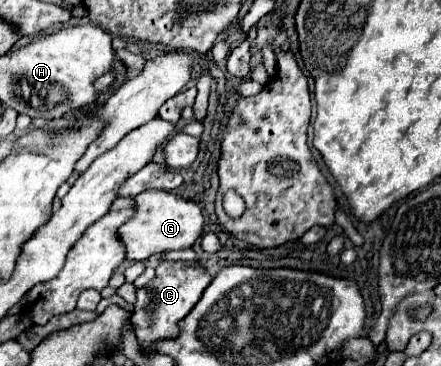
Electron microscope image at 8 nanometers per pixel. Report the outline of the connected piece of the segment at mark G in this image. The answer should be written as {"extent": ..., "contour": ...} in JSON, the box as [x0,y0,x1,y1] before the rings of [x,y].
{"extent":[121,190,203,260],"contour":[[[147,190],[135,198],[137,214],[121,226],[121,240],[127,248],[129,260],[145,260],[151,254],[161,254],[165,250],[191,248],[203,236],[203,212],[193,200],[185,200],[175,192]]]}

